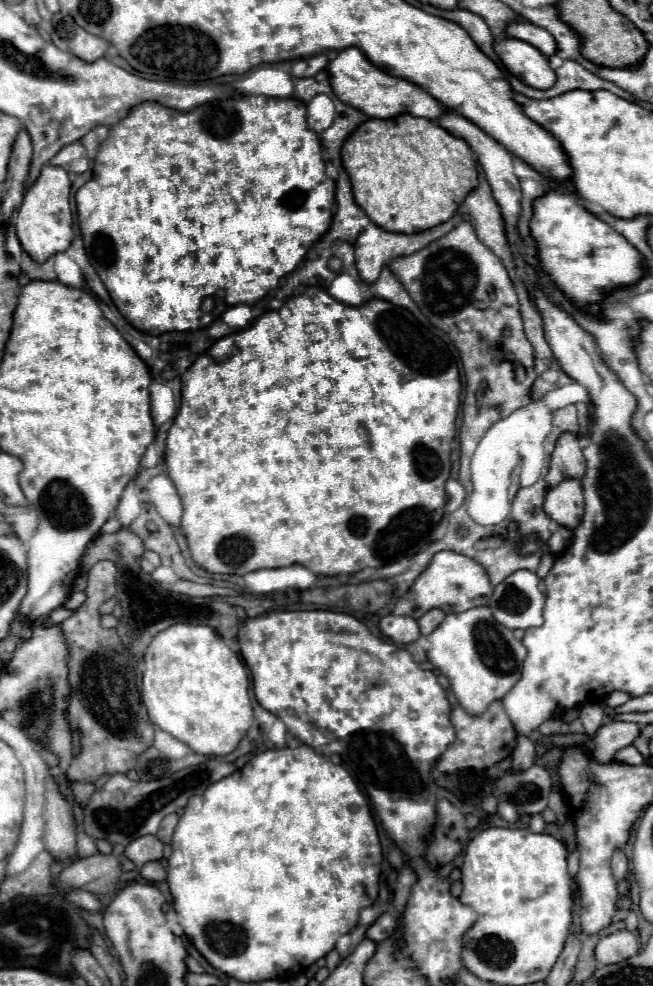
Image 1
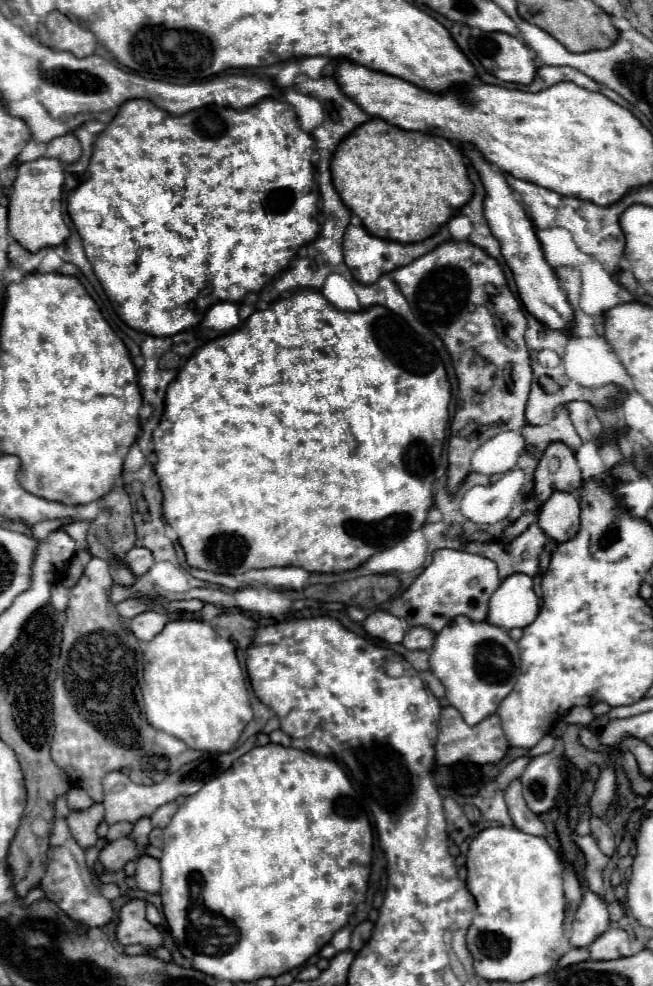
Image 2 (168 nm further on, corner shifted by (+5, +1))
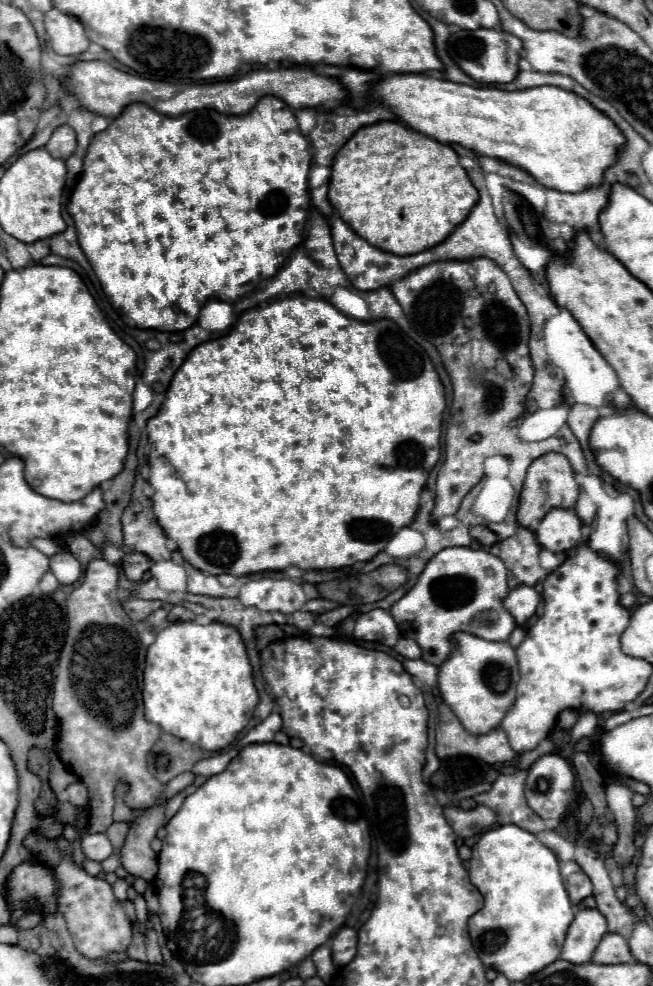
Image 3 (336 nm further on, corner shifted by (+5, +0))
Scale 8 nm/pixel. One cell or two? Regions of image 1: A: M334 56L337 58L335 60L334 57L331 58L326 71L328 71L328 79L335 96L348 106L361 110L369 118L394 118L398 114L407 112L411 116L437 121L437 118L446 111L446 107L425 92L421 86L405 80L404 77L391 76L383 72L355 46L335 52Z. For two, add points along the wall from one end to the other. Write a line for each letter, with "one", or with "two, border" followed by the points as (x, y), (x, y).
A: one

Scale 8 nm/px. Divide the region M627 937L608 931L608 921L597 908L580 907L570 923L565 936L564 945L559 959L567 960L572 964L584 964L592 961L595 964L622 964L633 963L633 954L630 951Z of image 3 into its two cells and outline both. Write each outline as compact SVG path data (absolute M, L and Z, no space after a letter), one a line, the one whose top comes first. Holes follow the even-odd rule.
M580 907L570 923L559 959L572 964L591 961L593 952L608 931L608 921L597 908Z
M607 932L593 952L591 961L595 964L633 963L633 954L627 939L621 934Z

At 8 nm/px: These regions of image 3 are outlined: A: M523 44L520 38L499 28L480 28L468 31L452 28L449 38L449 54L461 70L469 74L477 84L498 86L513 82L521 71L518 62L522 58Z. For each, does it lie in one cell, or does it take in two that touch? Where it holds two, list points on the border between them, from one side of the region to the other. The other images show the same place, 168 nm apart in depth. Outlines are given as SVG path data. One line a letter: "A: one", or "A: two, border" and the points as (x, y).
A: one

